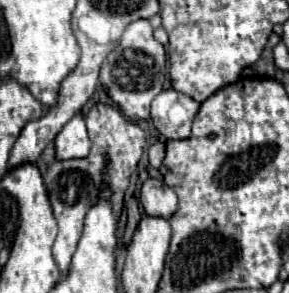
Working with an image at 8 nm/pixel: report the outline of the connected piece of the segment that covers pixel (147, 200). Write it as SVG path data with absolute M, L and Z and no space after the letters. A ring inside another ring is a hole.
M149 177L141 185L141 205L147 215L159 215L159 217L171 217L177 209L177 195L171 187L163 185L161 179Z

